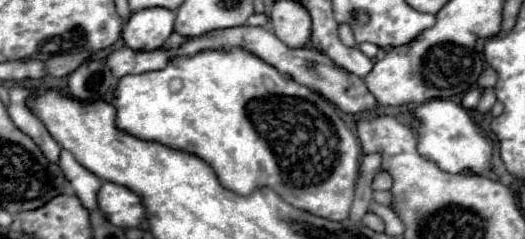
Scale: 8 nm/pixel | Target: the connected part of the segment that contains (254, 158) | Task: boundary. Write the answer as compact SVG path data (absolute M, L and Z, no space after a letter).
M230 47L230 49L204 49L198 51L194 55L178 55L168 59L164 69L158 71L146 71L140 75L124 75L118 79L114 93L112 93L112 101L116 107L116 127L128 135L134 135L138 139L144 141L156 141L162 143L170 149L178 149L178 151L186 151L192 153L196 157L200 157L202 161L206 161L222 187L238 193L238 195L248 195L252 193L256 187L270 187L274 189L286 203L292 203L298 209L304 209L312 215L324 217L324 219L336 219L336 221L344 221L344 217L348 217L350 213L350 205L354 199L354 187L356 187L356 179L358 179L358 171L360 171L360 145L356 135L346 127L346 123L342 121L338 109L328 103L322 95L316 95L316 91L292 81L292 79L284 79L272 65L264 63L258 55L254 55L248 49L242 47Z

